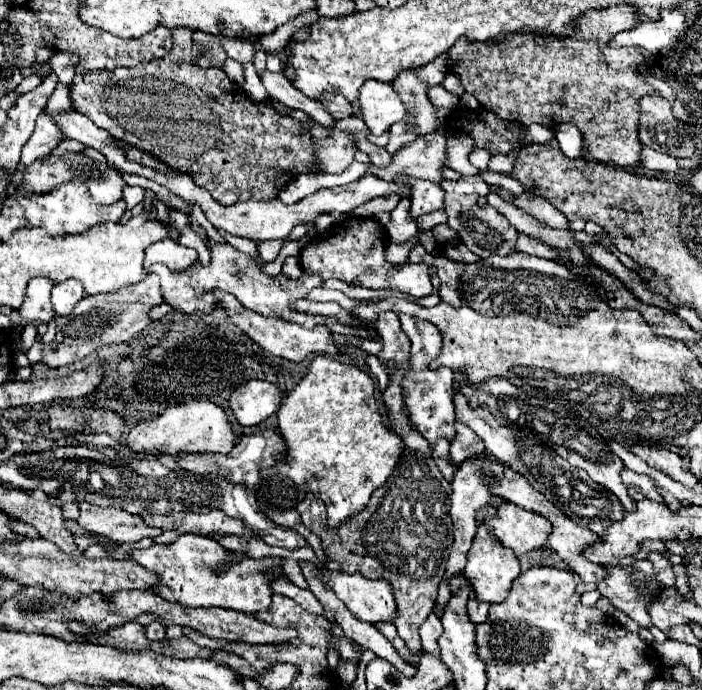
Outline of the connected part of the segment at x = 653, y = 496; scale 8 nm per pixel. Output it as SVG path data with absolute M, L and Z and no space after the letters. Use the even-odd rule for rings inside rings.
M624 470L624 472L622 472L622 482L626 484L628 494L630 494L634 500L644 500L644 498L648 498L648 500L657 502L664 501L663 497L660 496L660 492L658 492L658 488L654 486L654 482L652 482L650 476Z

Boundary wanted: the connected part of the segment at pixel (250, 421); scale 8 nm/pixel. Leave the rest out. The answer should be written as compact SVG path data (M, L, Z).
M248 380L230 396L230 408L240 426L256 426L272 416L282 402L278 386L264 380Z

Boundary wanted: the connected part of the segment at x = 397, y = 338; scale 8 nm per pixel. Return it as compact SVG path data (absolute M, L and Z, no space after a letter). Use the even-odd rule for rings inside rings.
M384 312L374 322L376 330L382 338L382 352L378 354L380 360L398 360L398 364L406 364L406 356L410 356L410 340L400 328L400 320L394 312Z

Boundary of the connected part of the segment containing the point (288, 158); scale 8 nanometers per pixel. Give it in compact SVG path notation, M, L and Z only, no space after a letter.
M190 28L174 30L174 48L164 58L132 68L116 68L114 72L86 72L74 76L70 96L74 110L90 116L94 124L108 130L116 140L136 146L168 168L188 174L222 206L248 200L274 200L290 180L300 174L310 174L312 166L316 166L310 128L294 118L280 116L270 102L252 102L224 70L192 64Z

